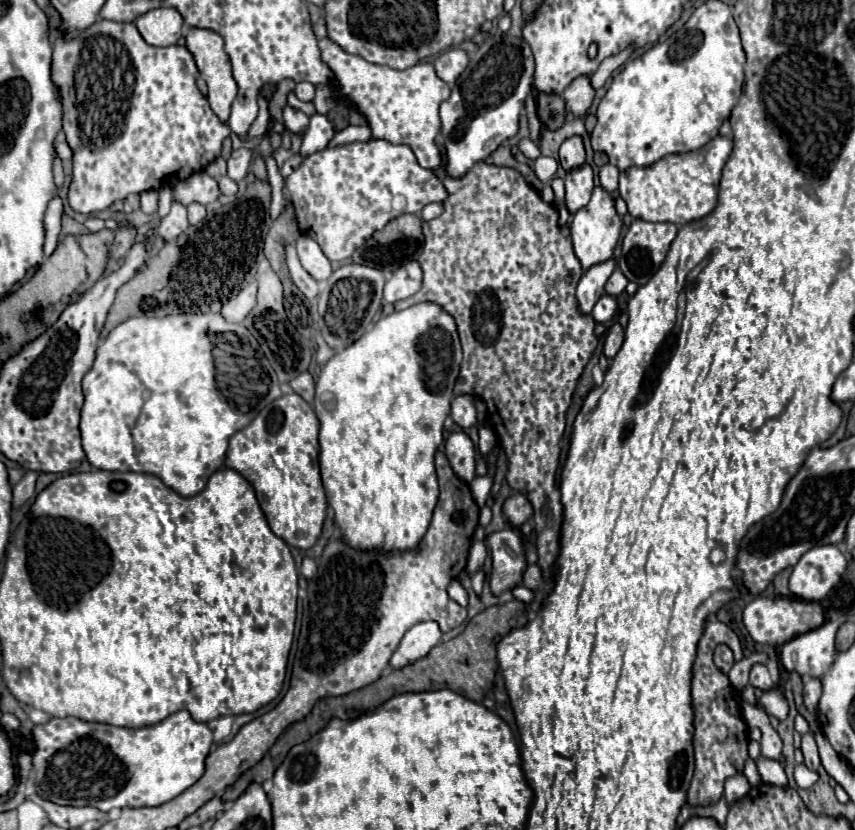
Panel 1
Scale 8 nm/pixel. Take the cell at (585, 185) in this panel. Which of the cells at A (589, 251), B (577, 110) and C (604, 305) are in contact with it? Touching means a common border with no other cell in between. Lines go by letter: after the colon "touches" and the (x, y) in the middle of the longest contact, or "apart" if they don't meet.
A: touches (587, 203)
B: apart
C: apart

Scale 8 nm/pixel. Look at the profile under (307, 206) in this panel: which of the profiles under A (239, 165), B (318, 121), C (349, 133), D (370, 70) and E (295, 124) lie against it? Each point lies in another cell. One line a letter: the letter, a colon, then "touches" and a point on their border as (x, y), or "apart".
A: apart
B: touches (316, 152)
C: touches (351, 142)
D: touches (410, 149)
E: apart

